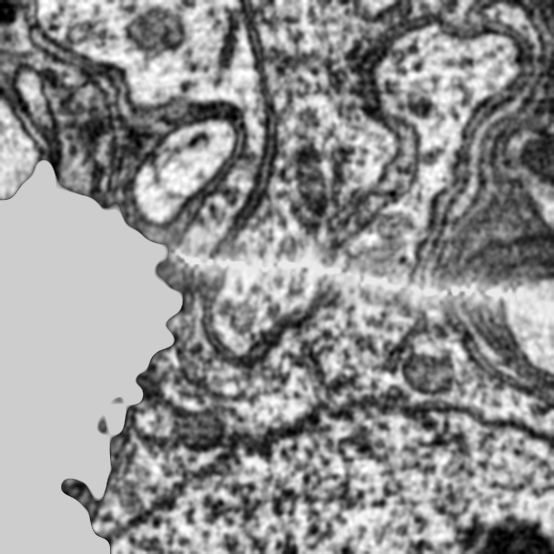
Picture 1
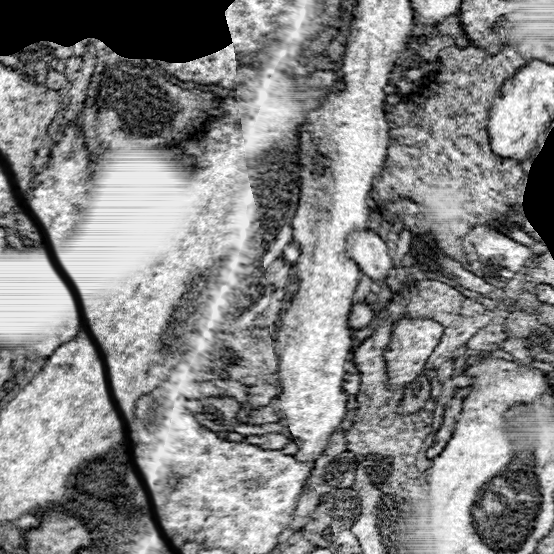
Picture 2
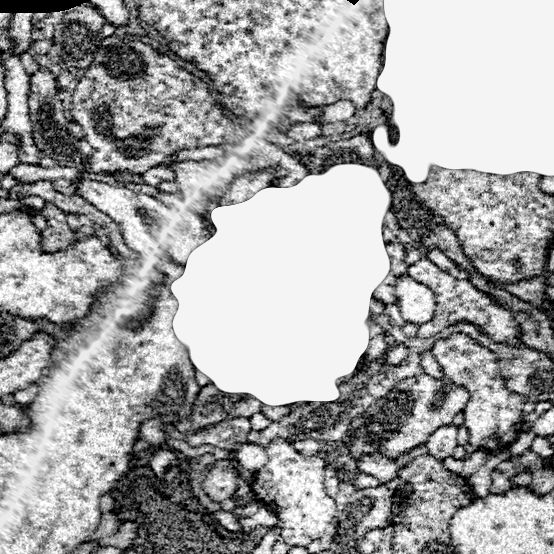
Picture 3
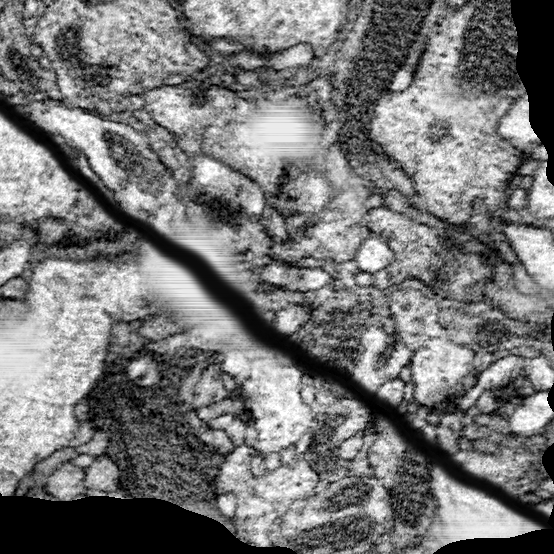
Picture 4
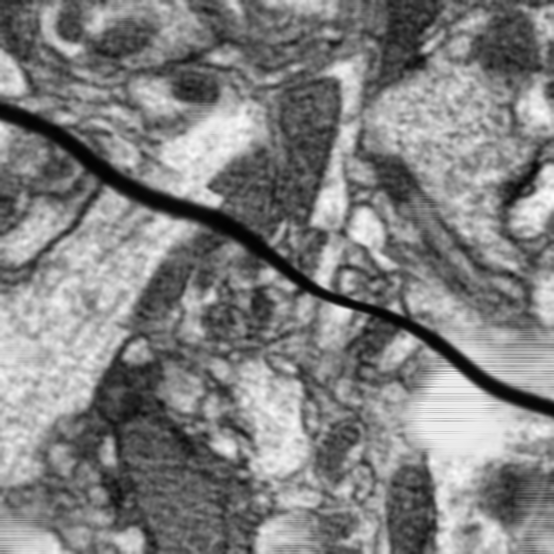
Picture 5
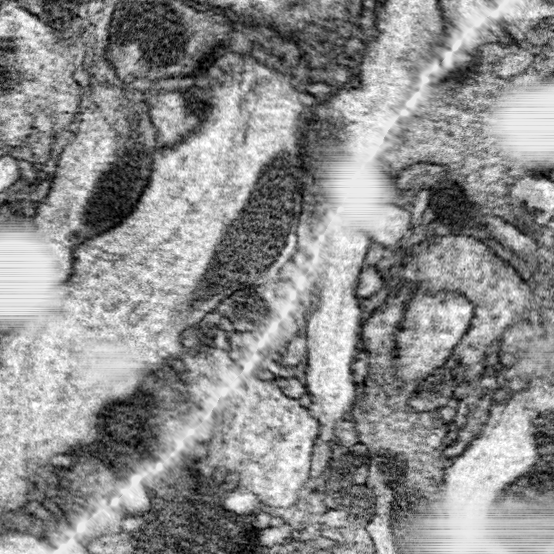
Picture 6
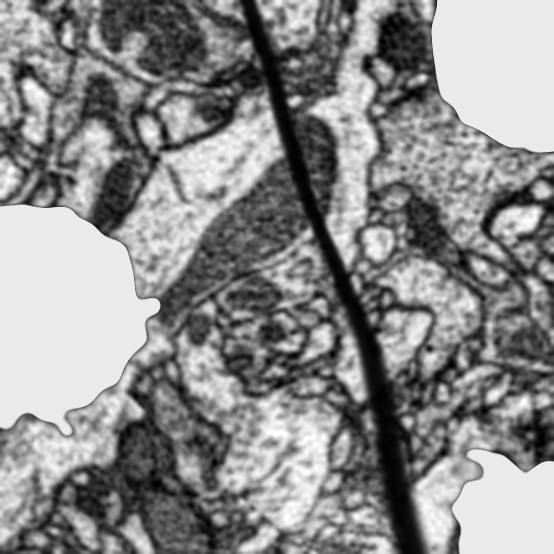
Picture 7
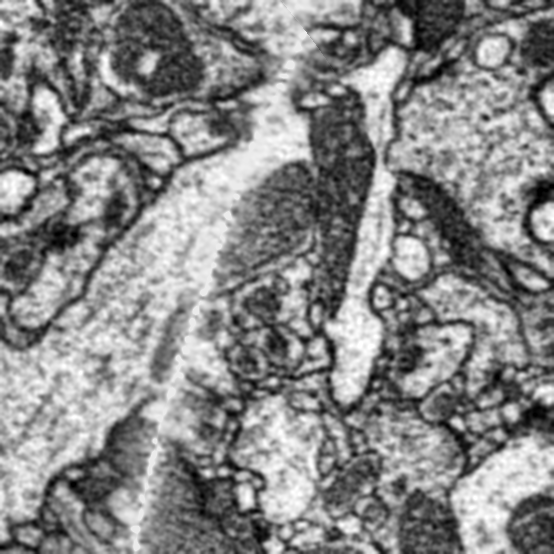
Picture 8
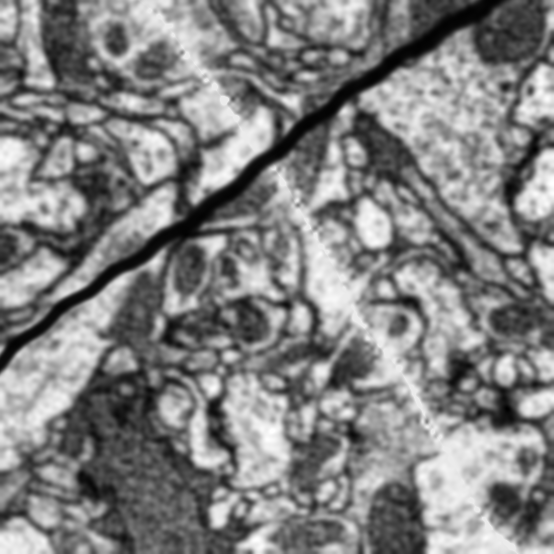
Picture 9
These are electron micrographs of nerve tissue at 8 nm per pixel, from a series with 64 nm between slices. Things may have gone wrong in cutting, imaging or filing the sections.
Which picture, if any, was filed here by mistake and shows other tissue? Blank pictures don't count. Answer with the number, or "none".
1

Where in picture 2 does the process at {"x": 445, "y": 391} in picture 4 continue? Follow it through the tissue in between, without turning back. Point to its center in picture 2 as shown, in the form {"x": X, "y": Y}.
{"x": 432, "y": 299}

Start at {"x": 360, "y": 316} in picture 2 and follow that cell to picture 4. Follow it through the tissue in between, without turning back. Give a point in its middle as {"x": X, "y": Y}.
{"x": 302, "y": 279}

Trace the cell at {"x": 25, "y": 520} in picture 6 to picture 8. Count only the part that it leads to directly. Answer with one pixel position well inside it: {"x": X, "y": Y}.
{"x": 30, "y": 536}

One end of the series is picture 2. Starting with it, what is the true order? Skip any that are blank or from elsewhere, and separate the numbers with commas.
2, 6, 7, 8, 5, 9, 3, 4

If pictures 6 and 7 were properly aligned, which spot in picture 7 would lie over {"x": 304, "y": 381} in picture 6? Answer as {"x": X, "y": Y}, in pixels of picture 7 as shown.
{"x": 327, "y": 373}

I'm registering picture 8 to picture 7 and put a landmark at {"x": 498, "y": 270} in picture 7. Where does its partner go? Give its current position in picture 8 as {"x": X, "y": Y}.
{"x": 528, "y": 266}

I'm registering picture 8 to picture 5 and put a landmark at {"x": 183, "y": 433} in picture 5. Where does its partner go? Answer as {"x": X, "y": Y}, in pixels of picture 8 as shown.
{"x": 203, "y": 476}

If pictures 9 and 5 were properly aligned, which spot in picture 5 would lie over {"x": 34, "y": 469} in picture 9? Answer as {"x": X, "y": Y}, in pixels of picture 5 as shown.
{"x": 61, "y": 482}

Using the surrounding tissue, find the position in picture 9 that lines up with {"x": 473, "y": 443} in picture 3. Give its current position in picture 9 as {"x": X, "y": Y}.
{"x": 425, "y": 383}

